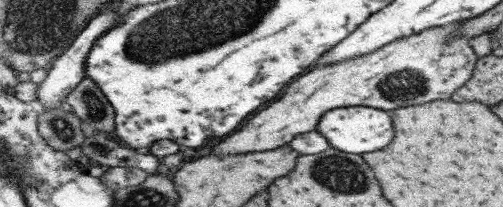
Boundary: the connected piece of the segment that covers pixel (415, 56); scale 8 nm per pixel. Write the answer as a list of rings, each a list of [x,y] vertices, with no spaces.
[[[467,20],[434,27],[388,43],[368,55],[328,63],[304,73],[286,92],[256,113],[233,136],[216,146],[216,154],[264,152],[292,142],[296,136],[318,131],[322,117],[336,108],[372,107],[396,110],[420,106],[434,100],[450,100],[473,78],[479,56],[470,46],[470,37],[457,36]]]

